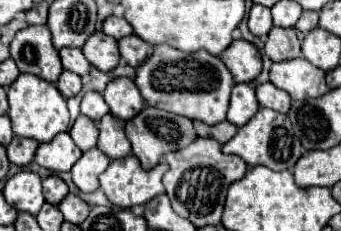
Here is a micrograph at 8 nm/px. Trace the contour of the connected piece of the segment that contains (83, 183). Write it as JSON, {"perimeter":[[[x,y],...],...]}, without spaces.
{"perimeter":[[[98,148],[84,152],[82,158],[70,170],[74,184],[82,192],[94,192],[98,188],[98,176],[108,168],[108,164],[110,164],[110,158]]]}

